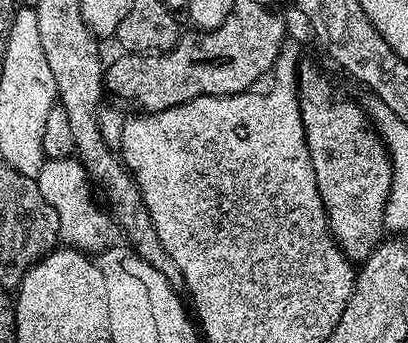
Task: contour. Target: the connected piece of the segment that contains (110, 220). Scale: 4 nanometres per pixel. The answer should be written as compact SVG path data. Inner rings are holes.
M76 157L67 158L46 158L45 163L41 165L41 171L36 179L39 192L51 208L59 216L59 238L66 247L74 250L83 250L92 255L100 254L101 251L116 247L119 242L119 227L108 209L100 210L95 203L89 199L89 194L85 191L85 185L90 185L90 177L85 173L85 166Z

